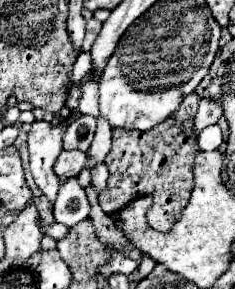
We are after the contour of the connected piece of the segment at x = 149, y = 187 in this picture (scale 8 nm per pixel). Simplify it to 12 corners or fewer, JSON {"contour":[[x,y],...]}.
{"contour":[[193,119],[115,129],[103,213],[153,197],[167,231],[187,207],[199,151]]}

